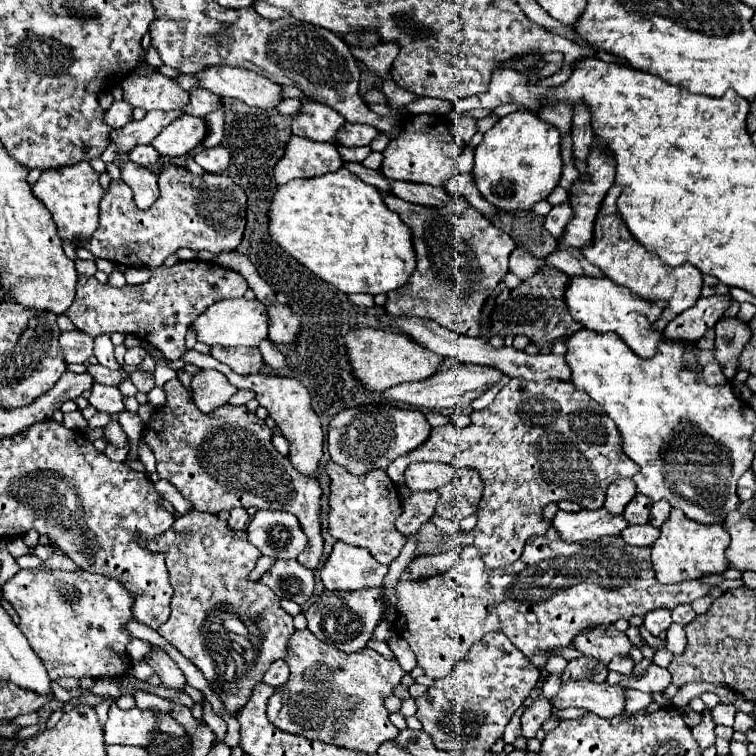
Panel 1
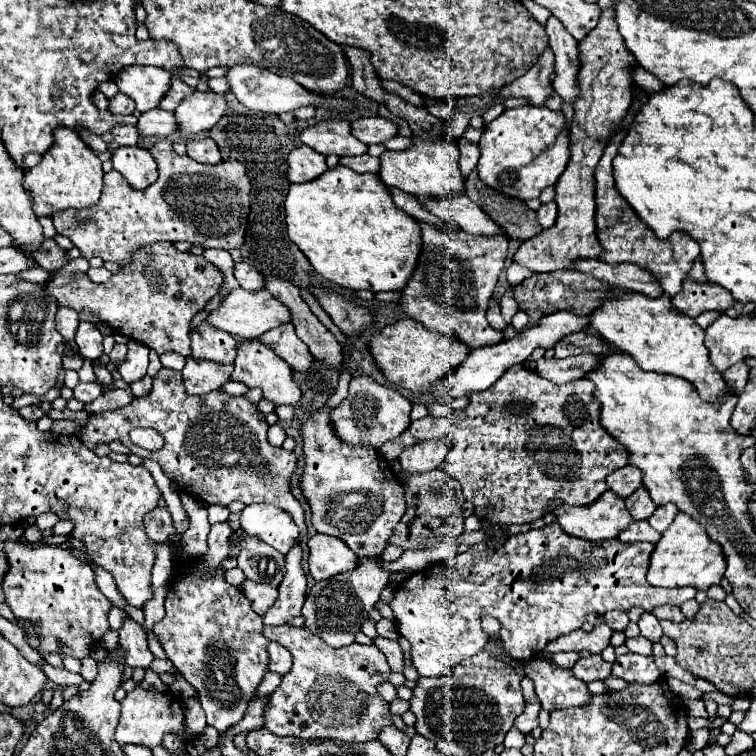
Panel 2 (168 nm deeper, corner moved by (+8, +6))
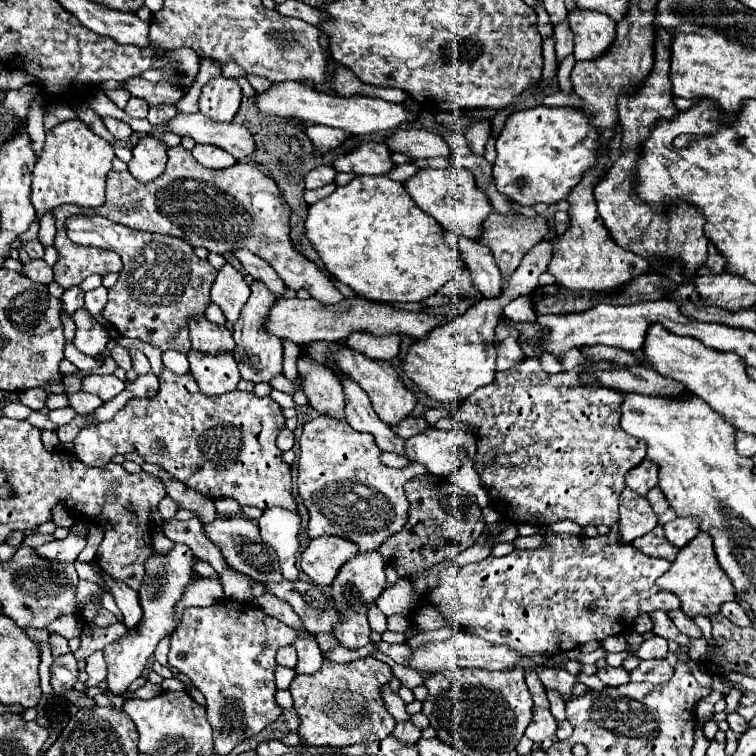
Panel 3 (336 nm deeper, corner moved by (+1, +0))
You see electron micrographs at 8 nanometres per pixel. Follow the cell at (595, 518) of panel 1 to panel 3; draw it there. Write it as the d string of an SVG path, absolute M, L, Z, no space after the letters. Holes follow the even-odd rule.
M629 487L623 489L623 493L621 493L619 513L621 513L619 531L621 531L621 539L625 543L631 543L633 539L651 533L659 523L659 517L651 509L647 497L637 495Z

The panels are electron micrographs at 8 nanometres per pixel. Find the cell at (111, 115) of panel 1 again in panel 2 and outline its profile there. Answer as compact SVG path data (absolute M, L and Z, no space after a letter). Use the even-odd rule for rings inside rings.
M116 93L116 95L110 99L110 103L108 103L108 111L110 111L112 115L132 115L134 109L136 109L134 101L132 101L128 95L124 95L124 93Z

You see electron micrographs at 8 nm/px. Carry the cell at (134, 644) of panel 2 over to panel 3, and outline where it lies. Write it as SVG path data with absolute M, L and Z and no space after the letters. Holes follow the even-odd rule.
M101 571L101 579L103 583L109 587L119 611L123 613L123 623L127 627L135 627L139 623L139 619L143 617L143 611L139 607L139 597L137 591L133 591L131 587L127 587L125 583L115 581L113 577L109 577L105 571Z

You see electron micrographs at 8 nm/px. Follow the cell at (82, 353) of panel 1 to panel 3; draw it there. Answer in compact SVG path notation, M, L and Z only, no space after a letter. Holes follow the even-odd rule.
M79 285L65 289L65 293L63 293L63 297L61 297L63 309L65 309L69 315L73 315L73 311L77 311L79 307L83 307L83 295L85 295L85 291L83 291Z

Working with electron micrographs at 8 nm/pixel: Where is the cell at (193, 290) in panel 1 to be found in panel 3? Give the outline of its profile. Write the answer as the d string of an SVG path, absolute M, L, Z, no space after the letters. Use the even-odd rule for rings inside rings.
M71 217L67 219L67 235L73 243L81 243L81 245L99 245L105 249L115 251L121 261L123 261L123 269L119 271L119 279L117 283L109 289L109 301L103 309L103 317L123 335L123 337L133 337L133 339L141 339L145 343L151 343L155 347L159 347L161 351L181 351L187 353L191 349L189 343L189 335L187 335L187 319L199 311L205 313L207 305L209 305L209 291L211 285L217 277L217 271L209 265L209 261L203 261L195 255L193 247L177 237L171 235L161 235L161 233L143 233L143 231L135 231L129 229L125 225L119 223L111 223L109 219L101 219L101 217Z

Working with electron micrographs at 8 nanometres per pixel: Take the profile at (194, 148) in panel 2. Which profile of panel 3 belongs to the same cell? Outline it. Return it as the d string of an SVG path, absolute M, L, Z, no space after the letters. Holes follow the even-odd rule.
M195 145L191 153L203 167L209 167L209 169L225 169L237 163L233 155L229 155L225 149L215 145Z

